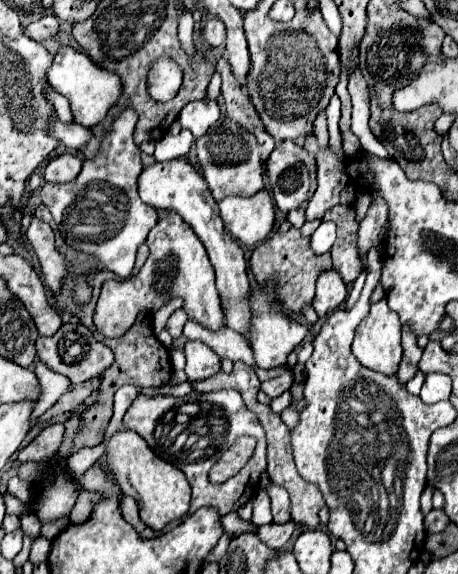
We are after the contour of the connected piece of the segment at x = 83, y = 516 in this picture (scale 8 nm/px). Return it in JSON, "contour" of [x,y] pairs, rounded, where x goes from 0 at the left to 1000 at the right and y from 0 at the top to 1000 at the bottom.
{"contour":[[[177,857],[153,894],[153,909],[172,913],[188,908],[197,901],[203,883],[223,869],[223,866],[223,861],[210,857]]]}

